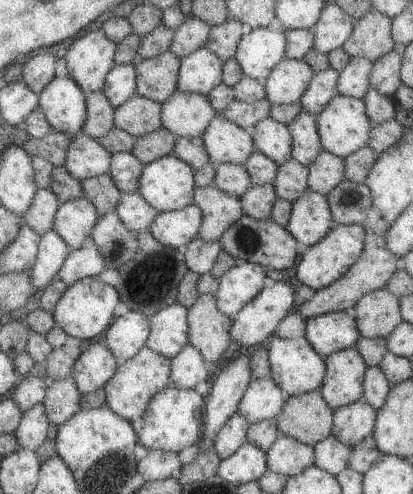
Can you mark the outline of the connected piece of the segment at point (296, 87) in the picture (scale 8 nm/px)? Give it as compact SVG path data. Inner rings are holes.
M283 58L263 81L265 98L271 104L296 103L313 77L309 65L301 60Z

